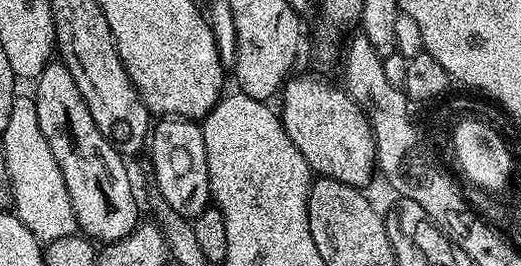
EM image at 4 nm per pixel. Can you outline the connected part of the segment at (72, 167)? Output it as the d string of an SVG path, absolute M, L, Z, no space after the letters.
M52 60L51 64L43 66L34 85L37 123L41 123L41 135L45 135L45 143L49 143L53 159L57 159L57 167L61 167L78 228L99 243L121 241L131 236L141 217L135 202L135 189L127 174L128 162L115 150L113 143L97 131L97 123L93 123L93 115L89 115L89 107L85 107L85 99L81 99L81 91L77 91L69 67L62 60Z

